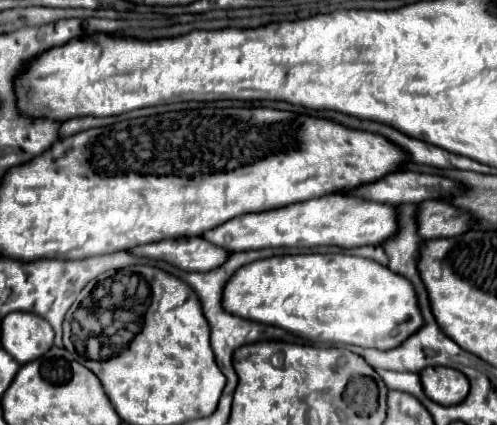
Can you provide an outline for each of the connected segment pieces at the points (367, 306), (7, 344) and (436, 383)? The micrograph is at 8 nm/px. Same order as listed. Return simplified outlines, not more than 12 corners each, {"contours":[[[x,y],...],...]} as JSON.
{"contours":[[[374,260],[244,264],[222,306],[312,342],[390,350],[422,326]],[[32,312],[2,318],[2,348],[26,364],[54,344]],[[446,366],[424,368],[426,396],[442,406],[468,394],[468,378]]]}

